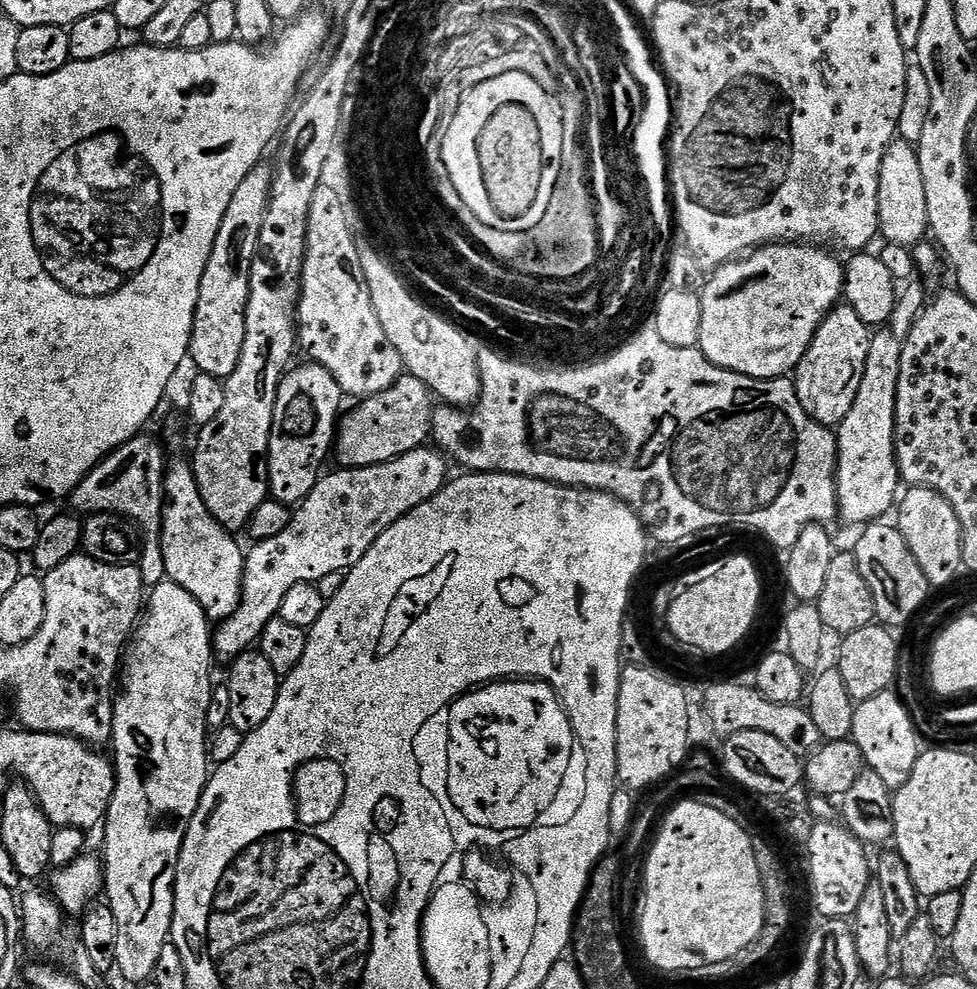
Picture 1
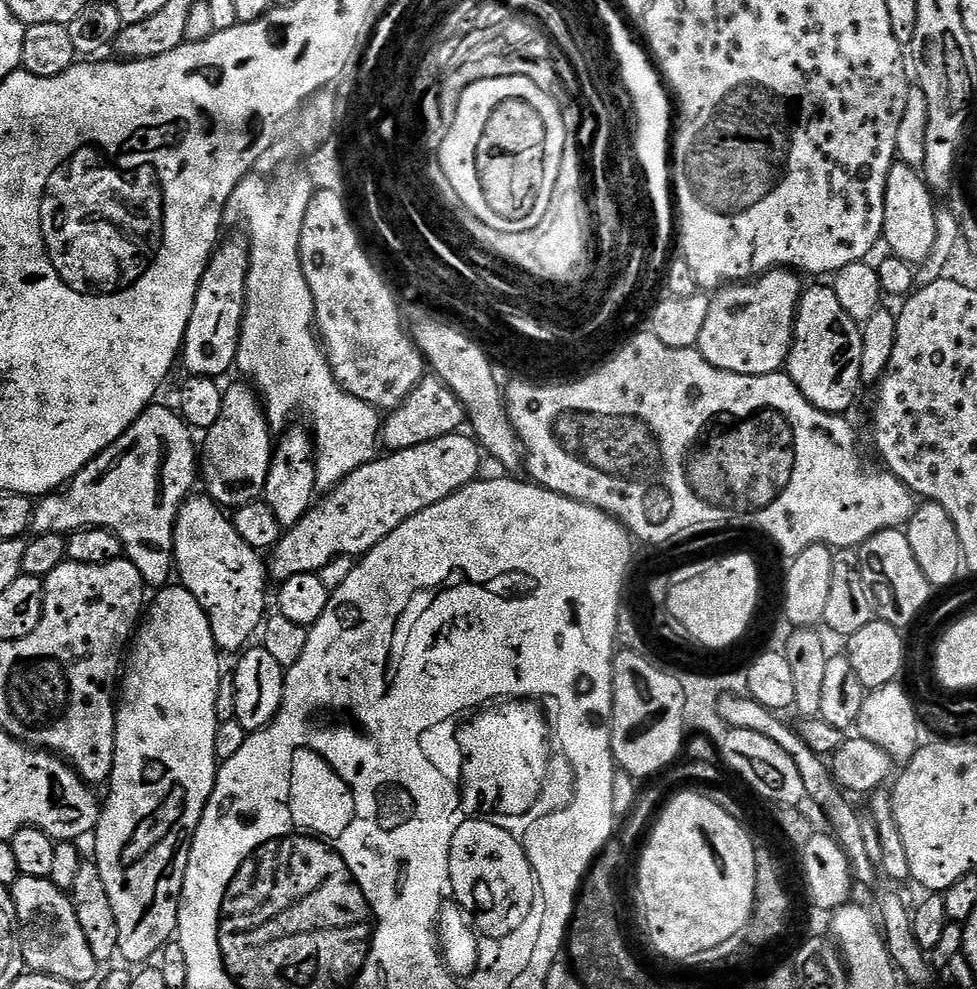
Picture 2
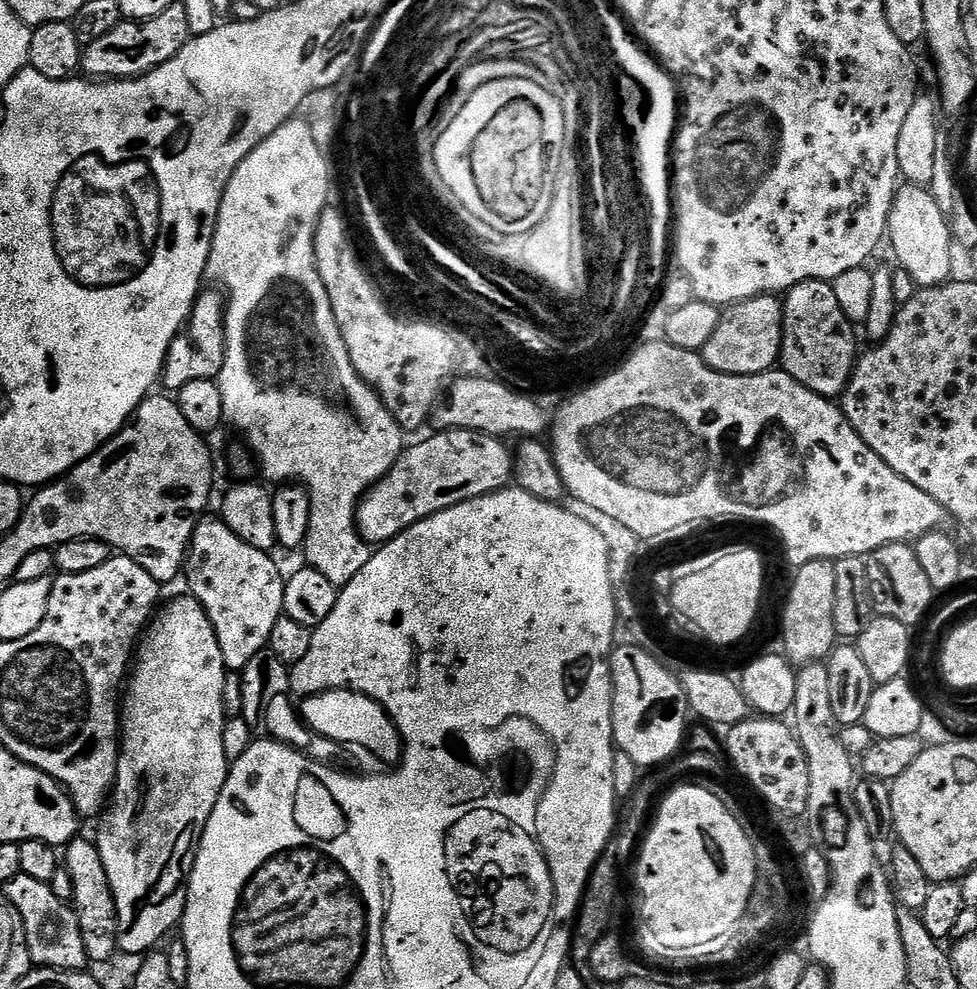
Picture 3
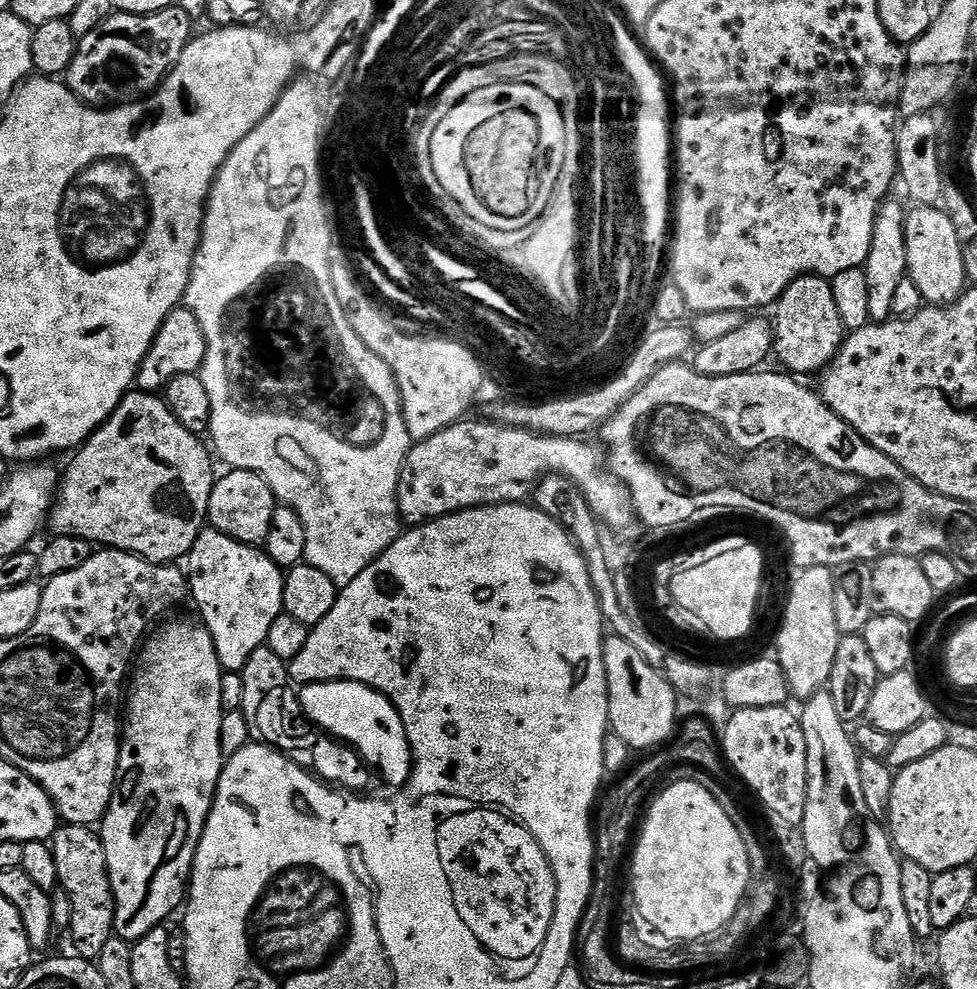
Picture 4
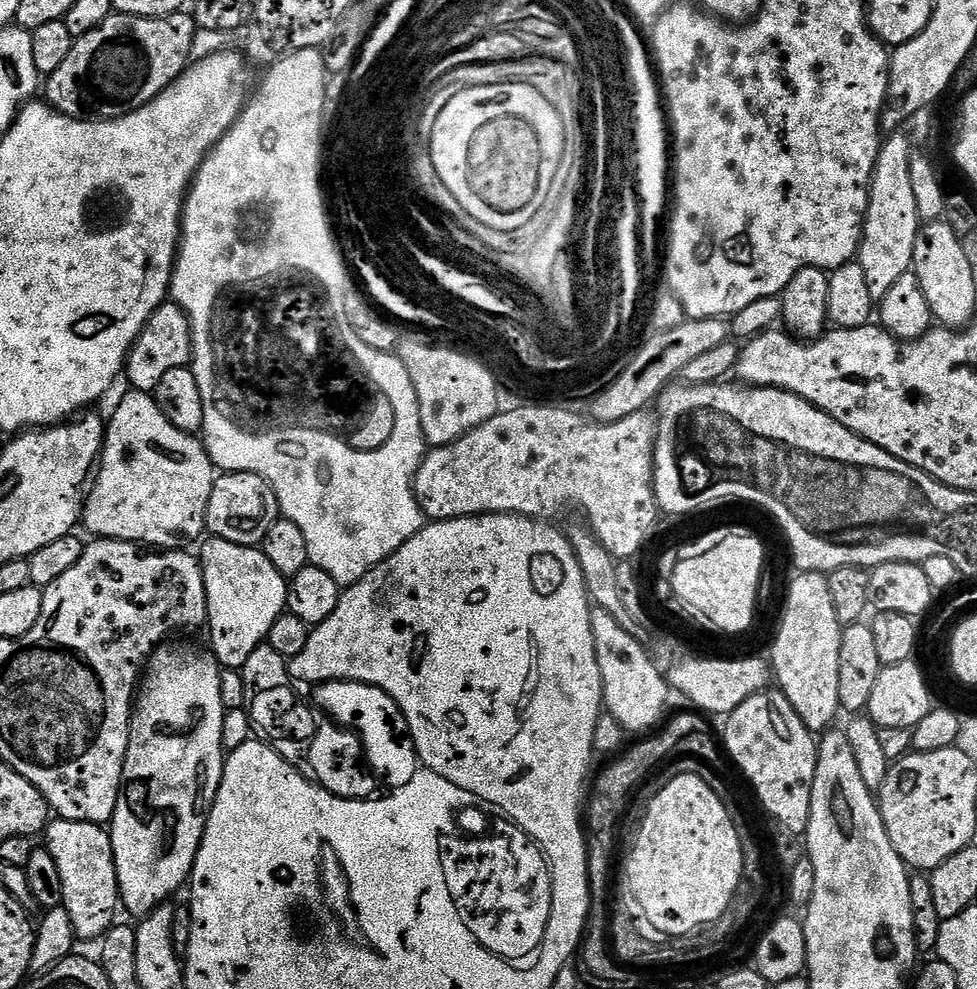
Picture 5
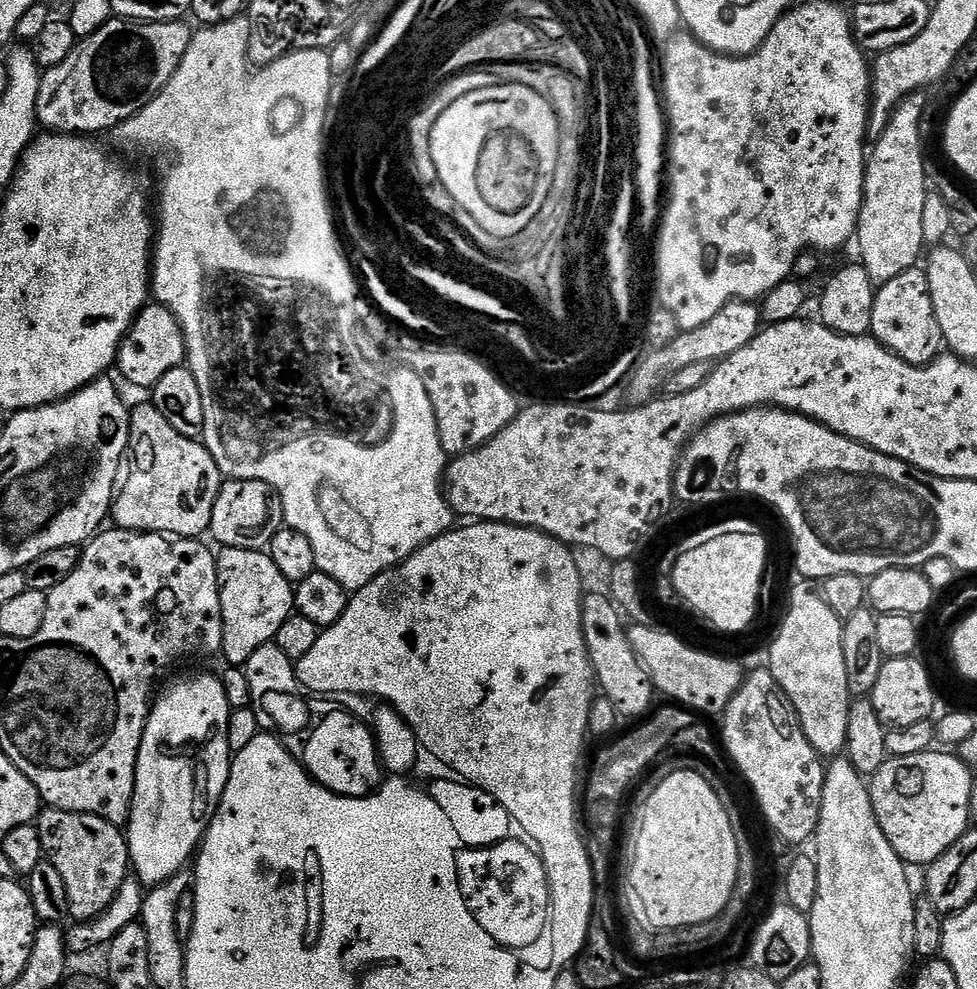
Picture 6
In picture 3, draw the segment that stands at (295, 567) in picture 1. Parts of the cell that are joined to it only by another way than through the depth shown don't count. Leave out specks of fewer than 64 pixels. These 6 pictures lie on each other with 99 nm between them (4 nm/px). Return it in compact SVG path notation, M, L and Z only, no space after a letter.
M450 428L437 431L436 436L428 436L417 444L409 443L394 462L388 473L373 484L364 494L356 510L356 530L367 544L379 546L393 540L410 526L446 510L458 506L458 502L473 500L491 492L509 487L514 476L514 452L507 448L503 439L487 436L485 432L471 432Z

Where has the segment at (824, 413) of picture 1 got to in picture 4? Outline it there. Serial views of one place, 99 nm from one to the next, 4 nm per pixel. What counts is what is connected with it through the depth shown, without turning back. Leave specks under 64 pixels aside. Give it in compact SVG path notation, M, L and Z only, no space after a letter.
M799 276L776 299L774 311L776 313L770 316L770 323L775 359L780 359L789 373L800 378L811 372L823 373L839 354L846 335L842 318L838 318L838 306L834 306L831 283L822 276Z

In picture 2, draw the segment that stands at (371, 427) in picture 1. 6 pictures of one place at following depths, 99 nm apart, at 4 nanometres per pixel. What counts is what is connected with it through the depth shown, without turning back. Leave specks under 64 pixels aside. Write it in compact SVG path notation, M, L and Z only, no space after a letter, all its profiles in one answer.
M435 374L425 375L420 385L397 408L391 409L389 416L392 417L389 420L387 417L382 424L382 444L392 452L459 433L463 429L460 427L466 424L462 402L452 393L450 386L446 386Z

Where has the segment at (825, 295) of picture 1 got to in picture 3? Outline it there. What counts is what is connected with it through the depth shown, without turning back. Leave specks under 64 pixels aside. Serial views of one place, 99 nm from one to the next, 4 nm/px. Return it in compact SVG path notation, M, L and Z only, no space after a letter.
M775 295L759 296L731 305L702 350L705 362L731 376L753 376L777 367L784 337L784 306Z

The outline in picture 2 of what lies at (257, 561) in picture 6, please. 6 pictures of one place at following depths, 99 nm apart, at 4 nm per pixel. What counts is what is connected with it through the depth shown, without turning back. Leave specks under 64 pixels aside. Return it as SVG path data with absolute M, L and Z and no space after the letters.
M193 494L184 501L174 530L174 568L179 583L202 606L221 653L247 649L253 643L252 635L261 631L266 619L270 592L268 596L264 589L266 560L260 556L257 549L238 538L229 513L215 500Z

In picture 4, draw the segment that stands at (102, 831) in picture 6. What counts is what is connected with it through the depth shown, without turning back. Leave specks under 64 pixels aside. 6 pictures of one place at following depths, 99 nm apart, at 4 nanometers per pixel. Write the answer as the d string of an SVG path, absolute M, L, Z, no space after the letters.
M82 824L57 827L51 841L54 863L58 865L59 887L66 890L72 907L72 944L81 960L99 961L102 948L114 934L116 927L116 899L106 866L106 850L99 835Z

